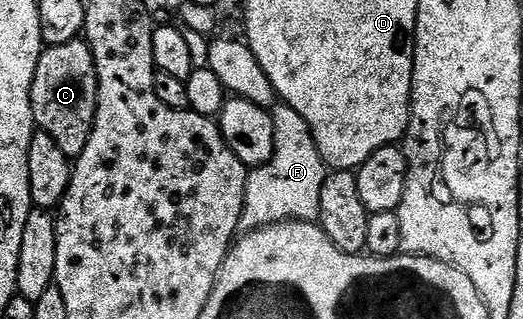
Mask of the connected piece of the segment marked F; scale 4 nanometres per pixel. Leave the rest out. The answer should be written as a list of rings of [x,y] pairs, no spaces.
[[[285,103],[273,106],[274,157],[267,165],[249,170],[246,178],[246,202],[242,208],[241,228],[246,231],[278,225],[282,221],[312,221],[320,218],[320,195],[328,176],[328,167],[310,134],[308,123]]]

